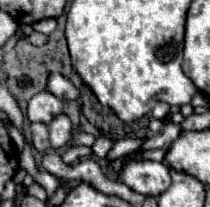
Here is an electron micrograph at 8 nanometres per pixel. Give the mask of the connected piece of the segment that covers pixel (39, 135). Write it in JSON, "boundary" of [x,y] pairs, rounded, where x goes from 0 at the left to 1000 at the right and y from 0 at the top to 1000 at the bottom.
{"boundary":[[[157,589],[148,599],[148,667],[157,667],[157,705],[186,734],[224,734],[243,715],[233,638],[224,638],[224,609],[205,589]]]}

